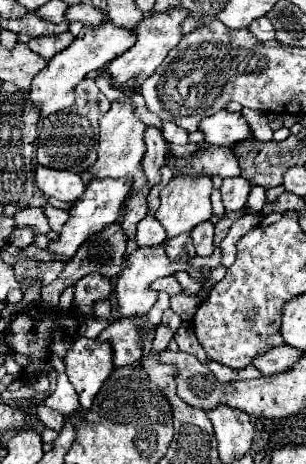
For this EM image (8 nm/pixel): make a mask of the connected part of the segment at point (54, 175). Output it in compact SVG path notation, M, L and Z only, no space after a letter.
M41 165L35 169L35 183L45 195L65 203L77 201L81 193L85 191L85 183L77 173L57 171L51 167L41 167Z

